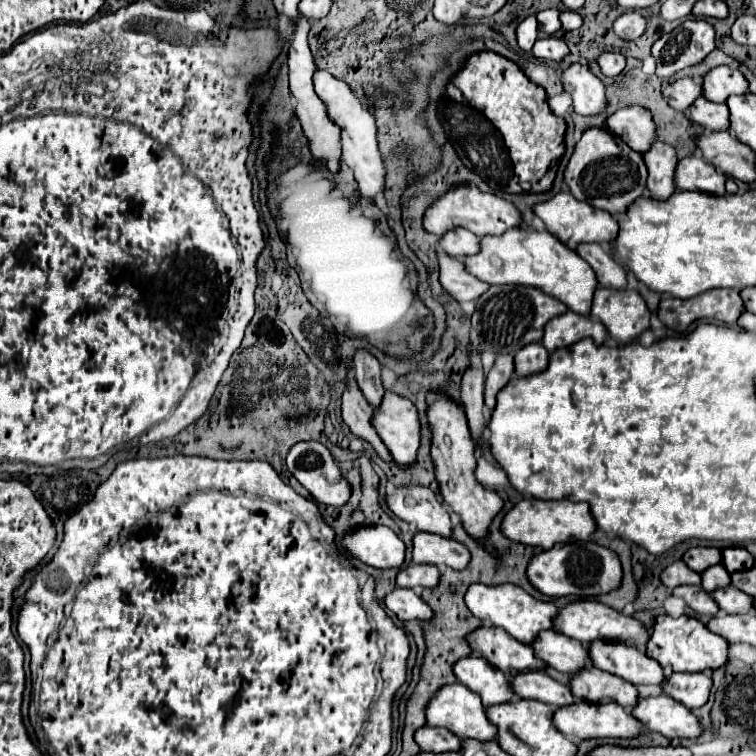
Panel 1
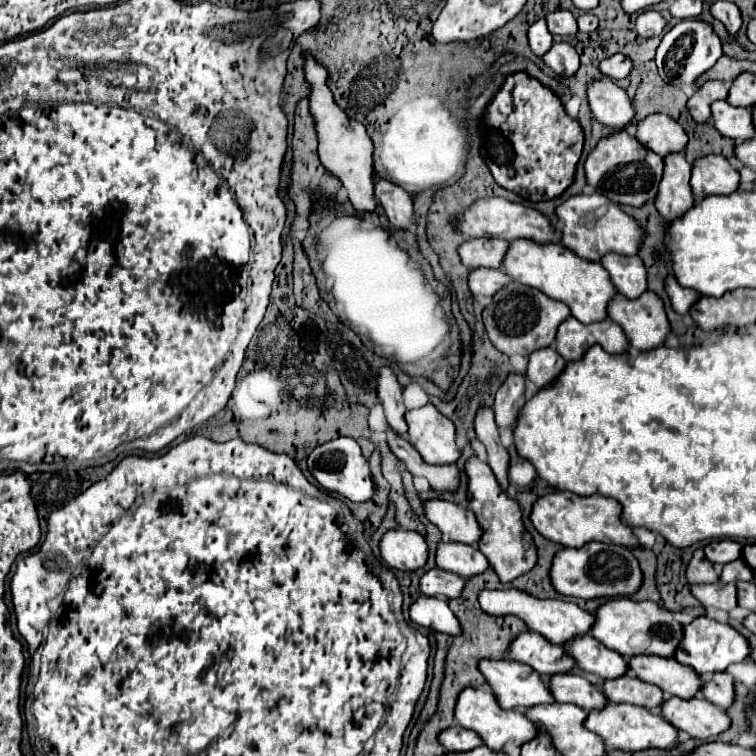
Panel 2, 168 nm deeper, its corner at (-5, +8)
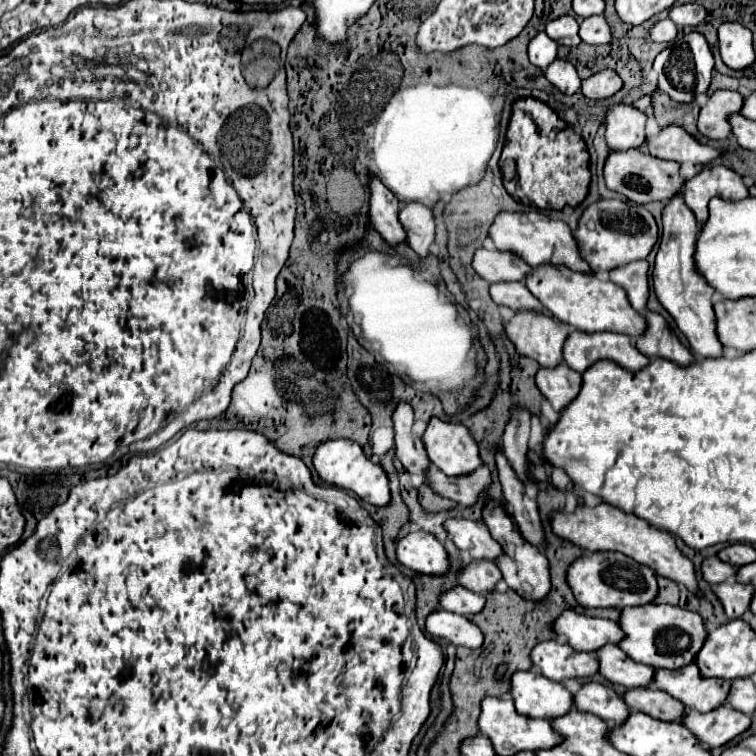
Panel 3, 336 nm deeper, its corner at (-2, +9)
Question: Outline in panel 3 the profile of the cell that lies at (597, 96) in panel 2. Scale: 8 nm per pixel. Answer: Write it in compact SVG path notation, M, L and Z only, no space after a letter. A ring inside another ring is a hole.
M611 104L605 112L605 138L611 150L641 148L645 142L647 116L631 104Z

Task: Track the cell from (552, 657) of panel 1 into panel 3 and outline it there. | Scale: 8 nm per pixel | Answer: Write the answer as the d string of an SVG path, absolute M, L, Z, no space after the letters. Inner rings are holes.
M603 646L603 650L595 652L599 662L599 674L613 684L621 684L625 688L647 686L653 678L653 668L633 662L625 652L617 646Z

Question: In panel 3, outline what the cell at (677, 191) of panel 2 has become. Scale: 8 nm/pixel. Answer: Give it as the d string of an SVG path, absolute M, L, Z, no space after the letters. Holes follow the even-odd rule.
M675 194L675 198L669 198L663 208L663 234L661 234L661 246L655 258L655 270L653 270L653 288L657 294L657 300L663 304L663 308L675 318L679 330L687 336L691 348L699 352L703 358L717 358L721 356L721 342L715 334L715 316L713 316L713 288L703 280L703 276L695 274L695 240L699 234L699 224L695 222L695 214L685 204L683 194Z

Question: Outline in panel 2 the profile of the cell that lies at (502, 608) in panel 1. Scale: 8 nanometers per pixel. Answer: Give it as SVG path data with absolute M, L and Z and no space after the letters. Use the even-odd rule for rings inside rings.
M514 589L482 591L480 605L488 615L518 615L532 631L550 639L554 645L566 645L574 637L590 633L590 629L596 621L596 617L592 613L586 613L576 603L554 601L554 599L536 599L532 595L526 595L524 591L514 591Z

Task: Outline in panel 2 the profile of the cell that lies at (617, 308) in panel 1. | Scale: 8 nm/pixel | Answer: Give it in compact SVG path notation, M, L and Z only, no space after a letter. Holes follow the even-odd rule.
M646 291L634 301L616 295L608 307L608 317L624 329L630 345L638 351L650 351L664 345L670 333L664 303L652 291Z

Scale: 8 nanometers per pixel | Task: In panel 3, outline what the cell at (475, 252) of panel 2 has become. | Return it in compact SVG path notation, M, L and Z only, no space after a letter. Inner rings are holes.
M479 248L473 256L473 270L487 282L521 282L531 272L531 266L523 262L523 258L519 258L517 254Z

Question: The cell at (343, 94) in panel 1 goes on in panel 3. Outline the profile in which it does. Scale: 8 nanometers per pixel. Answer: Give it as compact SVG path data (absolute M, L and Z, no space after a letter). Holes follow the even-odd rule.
M407 202L399 210L399 222L407 232L407 244L419 256L427 256L435 236L435 222L431 208L421 206L417 202Z

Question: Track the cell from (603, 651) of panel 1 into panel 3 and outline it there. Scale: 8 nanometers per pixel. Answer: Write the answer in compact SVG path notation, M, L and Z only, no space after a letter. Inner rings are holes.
M695 664L683 666L679 670L655 670L655 688L665 690L673 698L679 698L683 706L709 712L725 702L729 692L729 682L723 678L703 678Z

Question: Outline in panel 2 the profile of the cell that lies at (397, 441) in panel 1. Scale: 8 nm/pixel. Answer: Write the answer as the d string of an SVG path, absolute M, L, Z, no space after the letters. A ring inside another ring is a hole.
M432 403L406 413L408 439L432 465L456 463L462 449L456 445L456 425Z

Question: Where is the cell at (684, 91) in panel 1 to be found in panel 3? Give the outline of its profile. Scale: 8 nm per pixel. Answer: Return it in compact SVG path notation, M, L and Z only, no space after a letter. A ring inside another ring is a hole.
M715 90L699 112L699 122L697 122L699 132L713 140L727 138L731 134L727 116L739 112L741 106L743 106L743 96L739 92Z

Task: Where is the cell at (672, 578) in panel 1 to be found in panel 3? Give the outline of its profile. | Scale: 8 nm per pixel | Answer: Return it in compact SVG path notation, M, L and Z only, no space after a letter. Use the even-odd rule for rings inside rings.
M707 556L701 562L701 574L703 580L707 580L709 584L721 584L735 574L735 566L721 562L717 556Z

